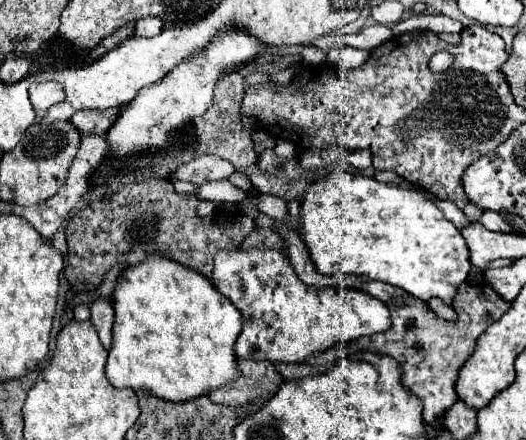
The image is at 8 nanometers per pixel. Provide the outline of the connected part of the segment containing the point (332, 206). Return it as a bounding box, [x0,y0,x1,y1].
[301,169,469,305]

